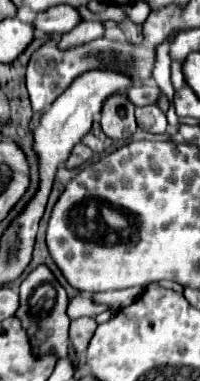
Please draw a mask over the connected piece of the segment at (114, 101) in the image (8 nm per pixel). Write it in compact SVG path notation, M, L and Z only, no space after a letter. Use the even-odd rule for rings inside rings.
M125 93L111 95L105 101L103 113L101 113L103 133L109 139L113 139L113 141L127 141L127 139L131 139L133 133L137 131L133 109L135 109L135 105L131 101L127 101Z

